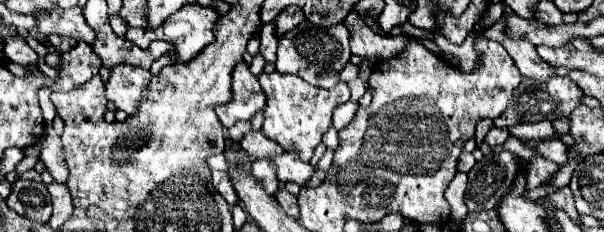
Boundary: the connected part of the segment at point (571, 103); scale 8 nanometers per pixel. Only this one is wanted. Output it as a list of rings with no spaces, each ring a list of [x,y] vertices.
[[[555,76],[549,82],[523,80],[519,84],[519,88],[513,92],[513,98],[511,98],[511,104],[507,106],[507,110],[503,110],[503,114],[499,118],[495,118],[493,123],[497,128],[509,128],[509,126],[515,126],[521,122],[541,122],[541,120],[551,122],[559,116],[571,114],[579,106],[581,96],[583,96],[583,92],[579,90],[579,86],[571,78]]]

